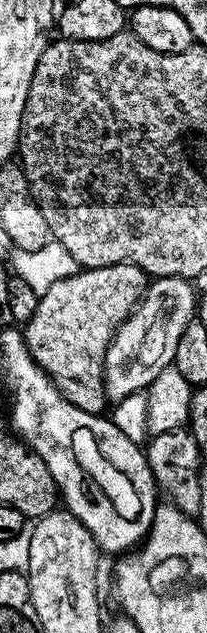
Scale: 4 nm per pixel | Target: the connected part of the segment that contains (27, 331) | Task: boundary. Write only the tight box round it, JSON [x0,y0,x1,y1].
[22,261,149,415]

